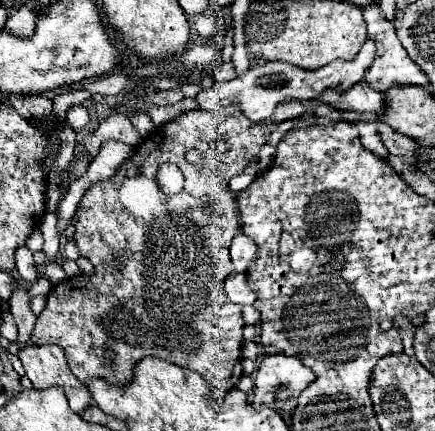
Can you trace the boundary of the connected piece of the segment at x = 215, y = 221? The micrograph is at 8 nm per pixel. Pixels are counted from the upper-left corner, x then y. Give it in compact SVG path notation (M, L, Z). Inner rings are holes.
M284 102L284 104L278 104L278 108L276 108L276 112L274 112L274 116L272 116L270 122L252 124L252 122L246 122L246 118L240 116L240 112L236 112L236 108L234 108L234 114L232 114L232 116L238 116L238 118L236 118L238 124L226 126L226 122L230 120L230 118L224 118L226 114L222 114L222 118L220 118L218 112L192 110L192 112L180 114L180 116L174 118L172 122L168 122L168 124L164 124L164 126L158 126L152 134L148 134L148 136L134 148L134 158L128 158L128 160L120 166L118 174L114 174L114 178L106 178L106 180L102 180L102 182L96 182L90 190L86 190L86 194L84 194L82 200L78 202L76 224L74 224L74 228L76 228L76 232L74 232L74 242L76 242L76 246L78 246L78 250L80 250L80 256L90 258L92 266L96 268L96 274L94 274L94 276L76 276L76 278L68 278L68 280L64 280L62 284L56 284L56 286L54 286L54 290L48 294L48 302L46 302L44 310L42 310L40 316L36 318L36 328L34 328L34 332L32 332L32 342L34 342L34 344L58 344L60 348L64 348L64 350L66 350L66 360L68 360L68 366L70 366L72 374L74 374L80 382L84 382L84 384L88 384L90 378L102 378L102 380L106 380L108 384L118 386L118 388L120 388L120 386L128 386L128 384L132 382L132 376L134 376L134 366L136 366L142 358L146 358L146 356L156 356L156 358L162 358L162 360L166 360L166 362L170 362L170 364L178 364L178 366L182 366L182 368L190 368L190 370L198 372L198 374L210 384L210 388L214 388L214 390L212 390L212 398L216 398L218 402L220 402L222 398L226 398L226 394L238 384L238 380L240 380L240 376L242 376L242 364L240 364L240 360L242 360L242 342L244 342L244 338L242 338L244 320L242 320L240 306L232 304L232 302L228 300L228 296L226 296L226 290L224 290L226 278L234 272L234 266L232 266L232 260L230 260L230 252L228 252L230 240L232 240L234 234L240 230L240 218L238 218L238 214L236 214L236 196L230 192L228 180L230 180L232 176L240 174L240 170L244 170L252 160L258 158L260 148L262 148L264 144L268 144L268 136L272 134L270 124L280 124L280 122L286 122L286 120L290 120L290 118L300 118L304 112L306 112L304 102ZM218 136L228 138L228 142L230 142L230 152L228 152L228 154L222 154L222 156L220 156L220 154L216 154L214 150L208 148L208 142L216 140ZM188 150L198 150L200 154L206 154L204 166L194 166L194 164L186 162L184 154L186 154ZM164 162L172 162L172 164L180 166L180 170L182 170L182 174L184 174L184 180L186 180L180 194L166 196L166 194L160 190L158 180L156 180L156 174L158 174L160 164L164 164ZM108 346L110 346L110 348L114 350L114 354L116 354L114 368L110 368L110 366L104 362L104 350L106 350Z

